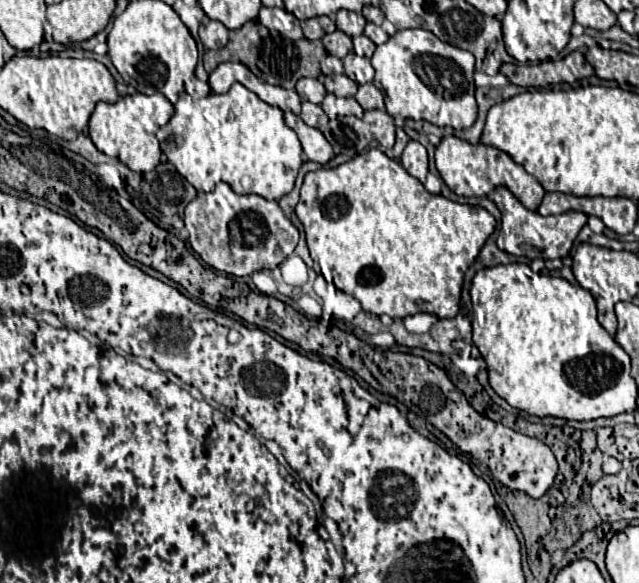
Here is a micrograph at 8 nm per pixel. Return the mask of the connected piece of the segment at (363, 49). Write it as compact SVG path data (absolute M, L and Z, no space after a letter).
M360 34L360 36L356 36L352 38L353 43L353 52L358 54L358 56L366 56L366 58L371 58L376 45L368 36L364 36L364 34Z

